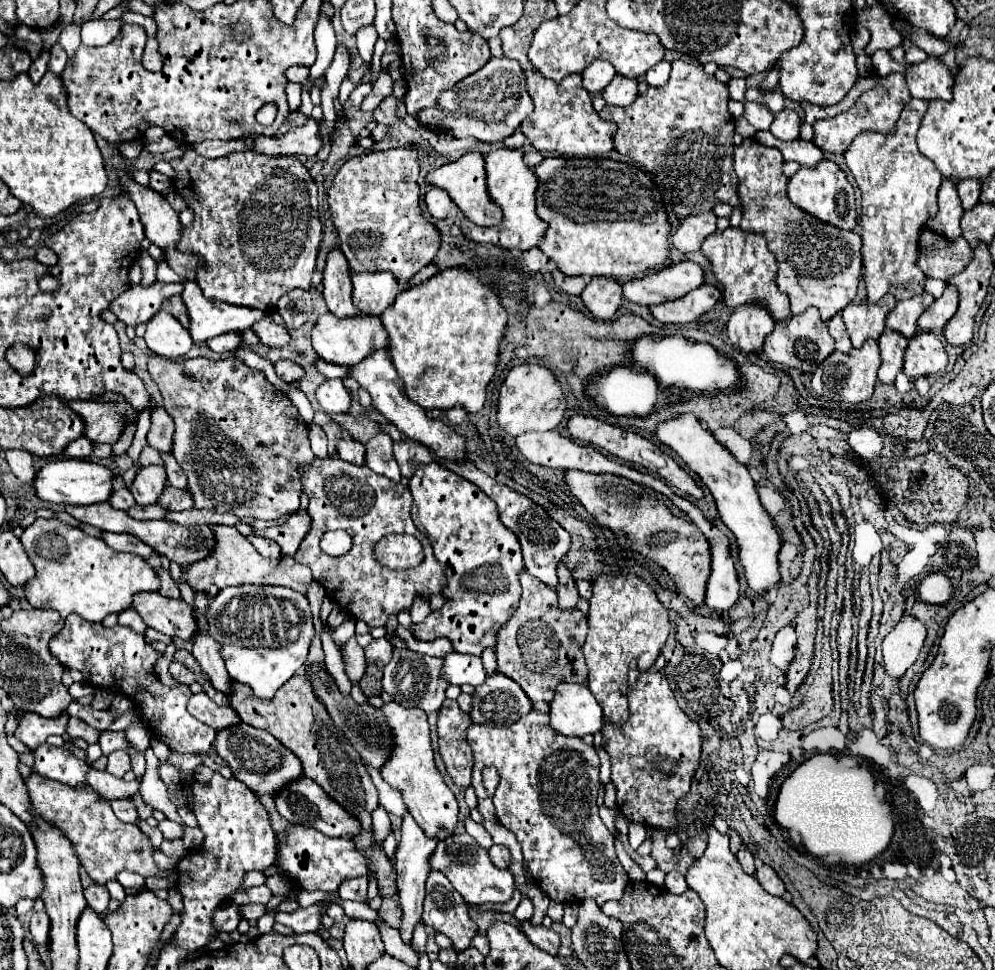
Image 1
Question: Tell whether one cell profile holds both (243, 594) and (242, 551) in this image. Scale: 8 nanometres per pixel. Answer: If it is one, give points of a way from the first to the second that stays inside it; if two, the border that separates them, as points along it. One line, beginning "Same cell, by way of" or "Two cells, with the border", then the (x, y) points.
Two cells, with the border (219, 590), (225, 589), (229, 586), (254, 584), (267, 586), (282, 586), (293, 589), (295, 592), (305, 594)

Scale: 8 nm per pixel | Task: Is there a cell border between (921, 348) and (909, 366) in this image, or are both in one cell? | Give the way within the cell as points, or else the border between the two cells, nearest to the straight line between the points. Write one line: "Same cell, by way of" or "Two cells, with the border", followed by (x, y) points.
Same cell, by way of (917, 358)

